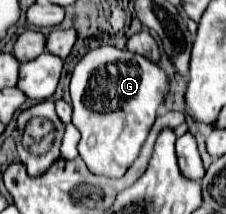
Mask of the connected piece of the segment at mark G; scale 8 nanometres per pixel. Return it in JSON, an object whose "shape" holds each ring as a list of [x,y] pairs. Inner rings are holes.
{"shape":[[[98,47],[86,53],[78,61],[72,73],[72,81],[70,81],[70,97],[72,97],[72,109],[74,109],[72,123],[82,135],[78,143],[78,153],[94,175],[120,177],[126,173],[126,169],[138,157],[140,147],[146,141],[150,127],[154,125],[154,119],[158,115],[166,89],[168,89],[168,79],[156,63],[152,63],[150,59],[144,59],[142,55],[128,53],[124,49]]]}

